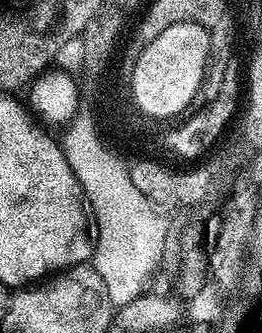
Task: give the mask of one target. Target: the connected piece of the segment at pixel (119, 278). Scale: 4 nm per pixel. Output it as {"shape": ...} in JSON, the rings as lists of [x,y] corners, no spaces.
{"shape":[[[88,125],[67,126],[64,137],[62,136],[62,148],[66,155],[66,163],[70,163],[70,171],[78,179],[78,183],[84,192],[84,200],[91,216],[94,218],[94,248],[90,258],[91,264],[102,275],[102,283],[106,283],[106,291],[110,295],[113,306],[119,307],[138,299],[149,288],[152,276],[160,269],[164,261],[164,248],[170,245],[170,221],[165,214],[134,187],[134,179],[128,174],[129,166],[123,165],[110,150],[104,146],[104,141]]]}

